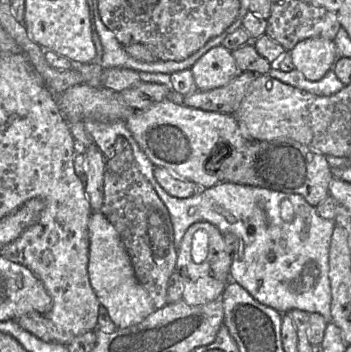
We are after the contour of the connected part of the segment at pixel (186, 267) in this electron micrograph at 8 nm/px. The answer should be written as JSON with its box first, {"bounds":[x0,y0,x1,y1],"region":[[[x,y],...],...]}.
{"bounds":[176,221,232,306],"region":[[[199,221],[192,224],[184,234],[178,249],[176,271],[183,286],[182,299],[191,306],[203,305],[221,297],[230,280],[232,253],[228,252],[224,235],[213,224]]]}

